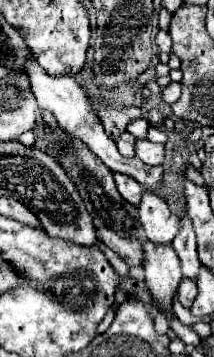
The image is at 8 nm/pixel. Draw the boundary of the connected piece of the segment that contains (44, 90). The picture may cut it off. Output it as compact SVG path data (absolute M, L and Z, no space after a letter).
M28 50L26 62L24 62L24 70L28 72L28 76L30 76L30 80L32 80L32 92L34 92L36 100L38 100L40 110L42 110L42 112L50 112L50 114L56 118L56 122L58 122L58 126L60 126L62 130L66 130L68 134L80 138L112 172L126 174L126 176L134 178L136 182L140 182L142 186L154 186L154 184L158 184L158 180L160 180L160 176L162 176L162 166L146 166L146 164L142 164L138 158L126 162L126 158L118 152L116 144L106 136L106 132L104 132L100 120L96 118L92 106L88 104L84 92L82 92L82 88L76 84L74 76L66 74L66 76L60 76L60 78L52 78L50 74L44 74L44 70L40 70L40 64L36 62L36 54L32 54L32 50Z

